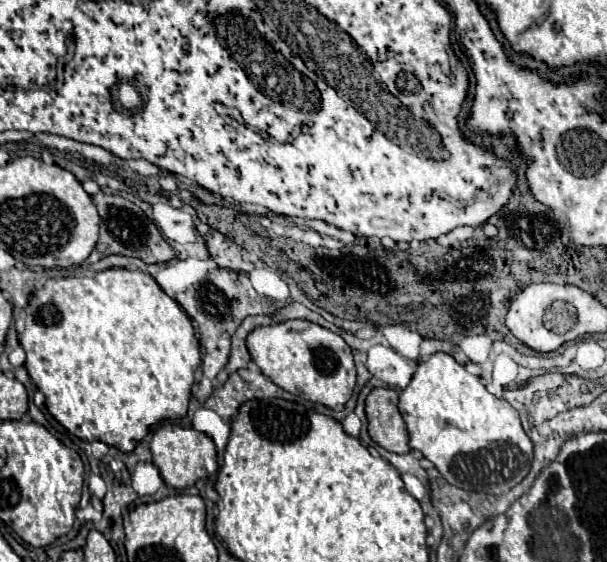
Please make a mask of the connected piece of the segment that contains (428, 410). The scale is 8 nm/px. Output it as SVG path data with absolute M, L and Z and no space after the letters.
M434 353L426 361L420 361L410 385L400 391L398 409L410 433L410 449L420 451L428 461L436 465L440 475L454 487L476 493L502 495L518 485L532 465L532 441L524 433L518 411L506 401L486 391L478 377L468 373L448 353Z

